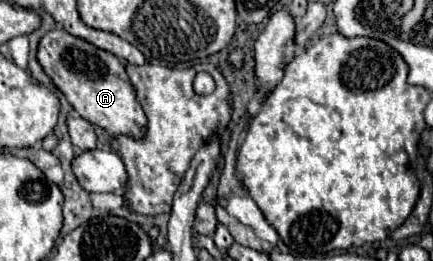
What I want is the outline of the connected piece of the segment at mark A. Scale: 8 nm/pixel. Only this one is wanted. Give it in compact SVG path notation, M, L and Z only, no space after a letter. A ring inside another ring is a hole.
M64 28L50 30L38 48L38 62L42 64L44 72L52 78L56 88L66 96L70 106L90 124L108 130L114 136L136 136L136 140L144 138L148 130L148 120L140 102L136 100L136 88L128 84L128 74L124 62L112 52L100 50L86 40L80 40Z

